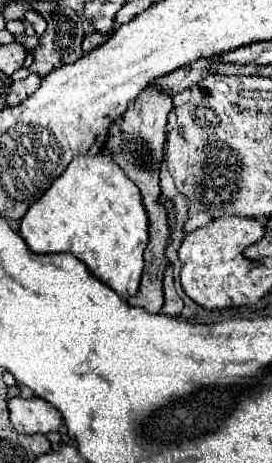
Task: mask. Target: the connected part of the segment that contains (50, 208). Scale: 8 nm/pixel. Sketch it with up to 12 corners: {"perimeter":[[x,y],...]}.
{"perimeter":[[109,152],[73,158],[29,206],[31,252],[71,252],[139,290],[149,220]]}

